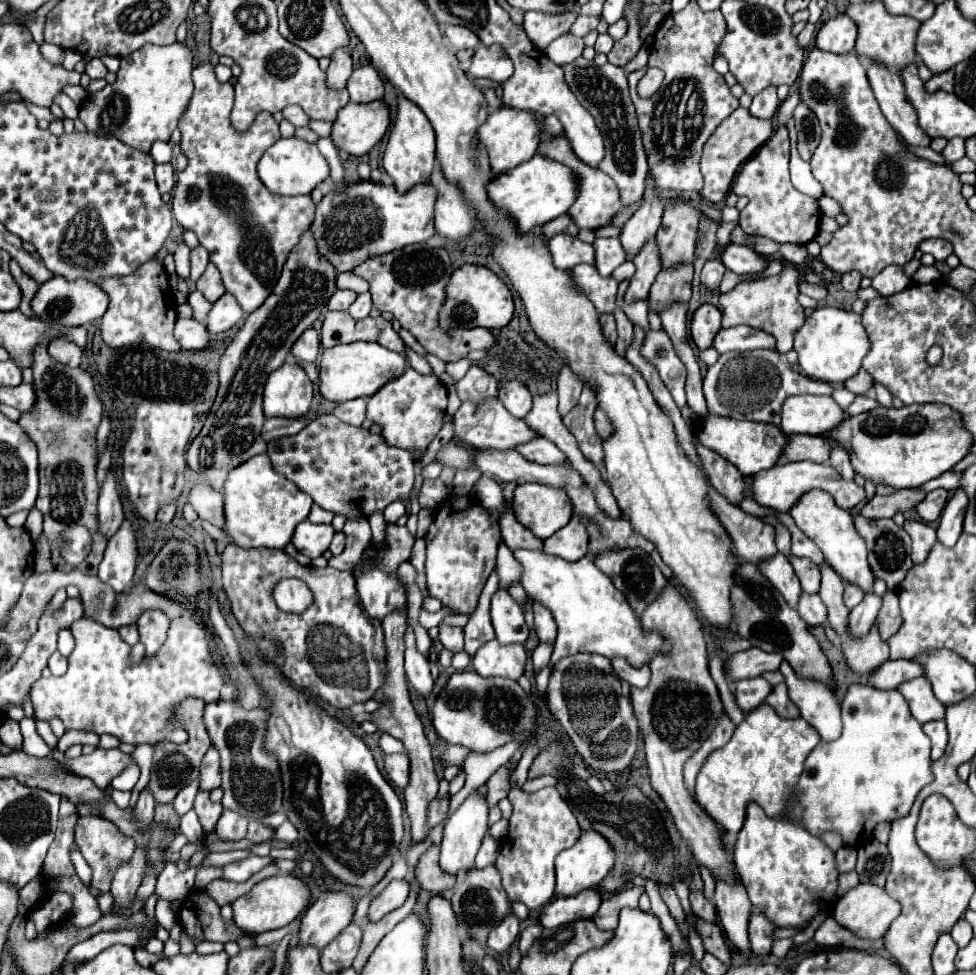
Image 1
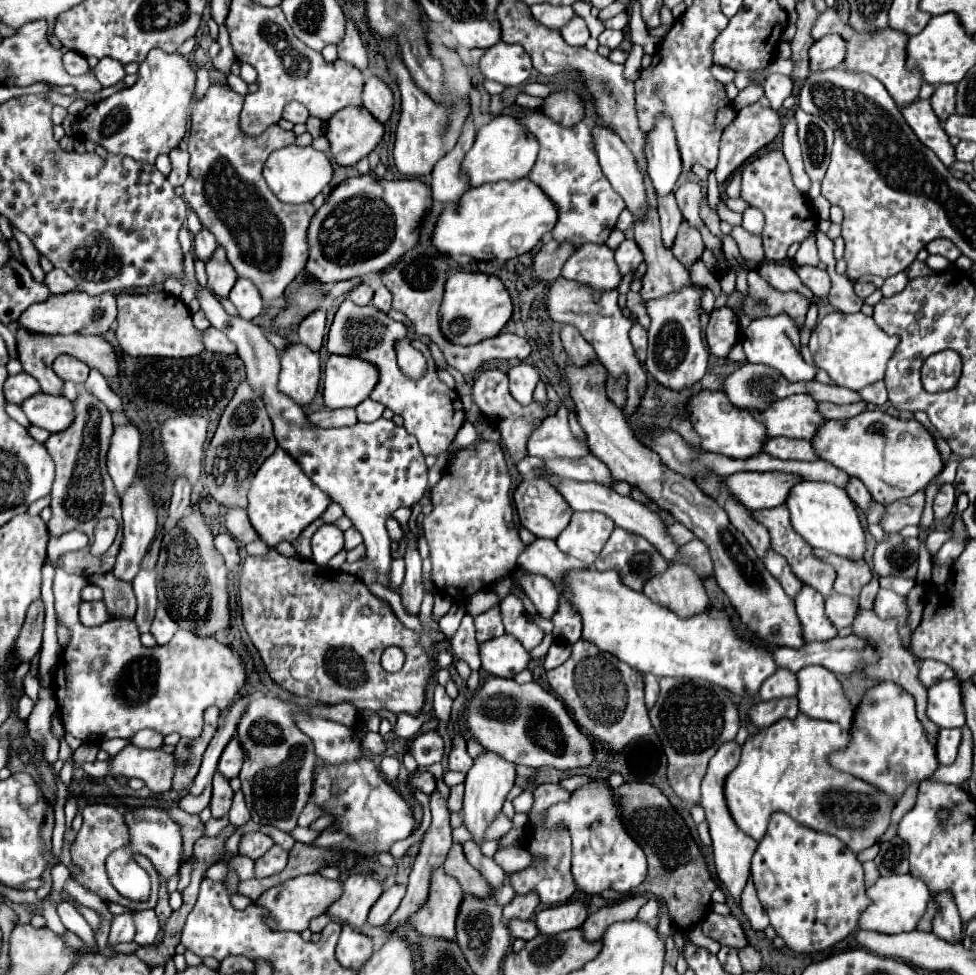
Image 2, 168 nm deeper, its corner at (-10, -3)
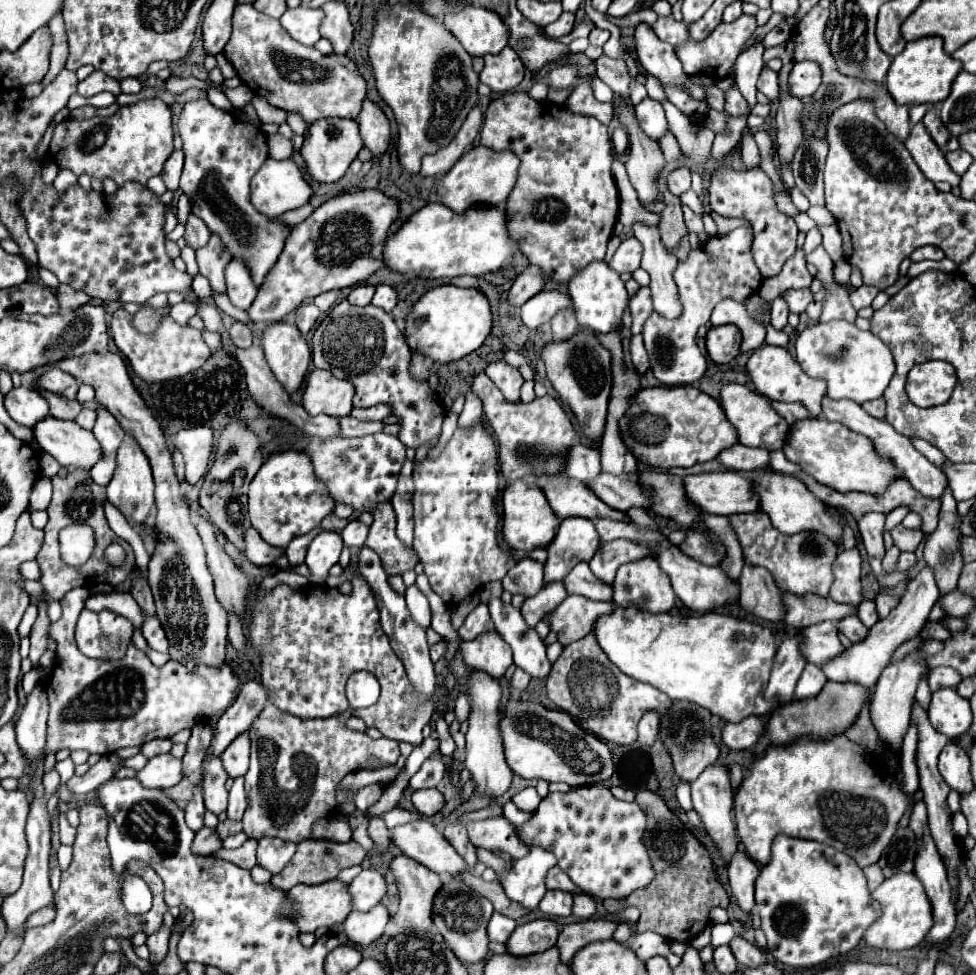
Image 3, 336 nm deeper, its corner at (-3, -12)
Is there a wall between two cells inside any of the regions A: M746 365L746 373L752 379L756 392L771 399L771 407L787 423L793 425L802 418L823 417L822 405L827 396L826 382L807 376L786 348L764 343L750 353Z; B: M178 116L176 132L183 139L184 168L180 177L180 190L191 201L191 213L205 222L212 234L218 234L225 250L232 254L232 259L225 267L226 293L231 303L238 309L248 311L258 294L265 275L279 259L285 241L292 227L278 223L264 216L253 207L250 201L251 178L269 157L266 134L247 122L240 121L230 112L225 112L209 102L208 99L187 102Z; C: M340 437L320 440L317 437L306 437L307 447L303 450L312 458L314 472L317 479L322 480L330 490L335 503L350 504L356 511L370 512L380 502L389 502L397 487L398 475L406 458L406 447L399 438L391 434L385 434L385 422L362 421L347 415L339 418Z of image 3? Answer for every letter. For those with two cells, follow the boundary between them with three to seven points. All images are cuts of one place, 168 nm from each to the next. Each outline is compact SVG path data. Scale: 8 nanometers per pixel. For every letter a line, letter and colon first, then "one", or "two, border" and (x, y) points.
A: two, border (771, 400), (797, 401), (812, 416)
B: two, border (232, 257), (239, 257), (245, 262), (257, 287)
C: two, border (383, 432), (352, 437), (341, 436)

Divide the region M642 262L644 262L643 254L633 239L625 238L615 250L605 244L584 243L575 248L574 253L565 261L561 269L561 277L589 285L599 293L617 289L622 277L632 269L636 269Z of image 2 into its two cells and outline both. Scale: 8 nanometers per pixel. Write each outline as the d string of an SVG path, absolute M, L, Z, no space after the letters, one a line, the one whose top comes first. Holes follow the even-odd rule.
M625 238L615 249L615 262L621 276L630 273L636 269L640 263L644 262L643 254L638 248L636 241Z
M584 243L565 261L561 277L589 285L599 293L617 289L623 276L615 262L615 250L605 244Z

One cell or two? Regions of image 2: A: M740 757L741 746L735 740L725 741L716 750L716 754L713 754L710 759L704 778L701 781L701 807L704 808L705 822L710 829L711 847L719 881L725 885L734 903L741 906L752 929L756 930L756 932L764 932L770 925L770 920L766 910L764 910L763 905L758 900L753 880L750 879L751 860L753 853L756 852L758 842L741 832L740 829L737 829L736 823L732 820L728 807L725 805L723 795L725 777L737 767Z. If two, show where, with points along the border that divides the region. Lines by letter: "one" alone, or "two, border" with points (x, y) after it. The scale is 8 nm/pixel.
A: two, border (750, 879), (746, 883), (740, 897), (741, 905)

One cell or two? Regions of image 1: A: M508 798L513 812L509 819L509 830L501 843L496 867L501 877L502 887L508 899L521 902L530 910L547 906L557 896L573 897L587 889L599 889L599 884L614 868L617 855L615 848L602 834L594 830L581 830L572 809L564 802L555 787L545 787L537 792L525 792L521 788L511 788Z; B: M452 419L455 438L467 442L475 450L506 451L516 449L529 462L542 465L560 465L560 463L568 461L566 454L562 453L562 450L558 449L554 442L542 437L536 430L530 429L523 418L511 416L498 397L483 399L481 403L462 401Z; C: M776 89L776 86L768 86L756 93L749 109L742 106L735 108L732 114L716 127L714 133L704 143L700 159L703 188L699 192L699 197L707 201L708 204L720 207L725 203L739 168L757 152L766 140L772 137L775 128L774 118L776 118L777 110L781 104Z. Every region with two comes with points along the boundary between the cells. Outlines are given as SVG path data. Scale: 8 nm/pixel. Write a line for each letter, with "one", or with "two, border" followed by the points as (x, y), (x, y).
A: two, border (581, 830), (577, 839), (554, 858), (555, 896)
B: two, border (541, 436), (534, 437), (530, 441), (523, 442), (514, 448)
C: two, border (749, 109), (758, 118), (773, 120)

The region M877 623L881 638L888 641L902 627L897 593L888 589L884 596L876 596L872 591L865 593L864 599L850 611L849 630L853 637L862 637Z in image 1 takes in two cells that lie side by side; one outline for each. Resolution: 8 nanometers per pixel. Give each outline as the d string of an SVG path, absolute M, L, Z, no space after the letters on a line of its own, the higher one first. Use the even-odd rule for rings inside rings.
M888 589L886 593L884 593L884 596L881 597L882 607L879 607L879 613L875 623L877 623L881 638L884 641L888 641L891 636L900 630L903 619L897 593Z
M872 591L865 593L864 599L850 611L849 630L853 637L862 637L869 632L878 617L879 607L882 607L882 597Z

